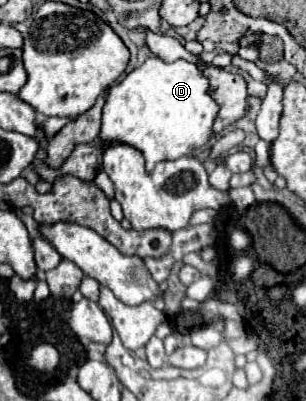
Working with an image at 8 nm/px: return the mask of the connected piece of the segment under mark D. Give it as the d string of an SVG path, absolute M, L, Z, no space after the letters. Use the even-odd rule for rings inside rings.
M160 57L146 59L140 67L130 71L124 81L114 83L106 91L106 103L102 107L102 127L98 139L104 143L124 143L134 149L138 149L146 159L146 171L152 173L156 163L166 159L180 159L186 155L192 155L194 149L200 149L208 143L212 135L212 123L218 113L216 101L208 95L208 79L202 75L202 71L188 61L174 61L164 63Z

